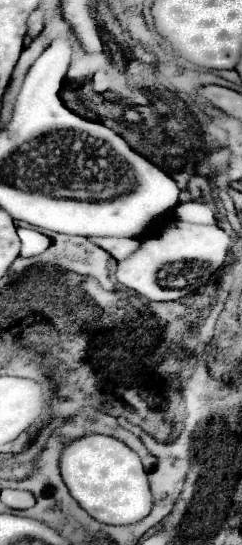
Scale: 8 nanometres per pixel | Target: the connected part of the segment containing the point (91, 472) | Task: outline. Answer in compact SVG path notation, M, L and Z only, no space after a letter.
M88 434L68 442L60 454L60 474L72 498L98 522L136 524L152 510L146 470L134 450L106 434Z

